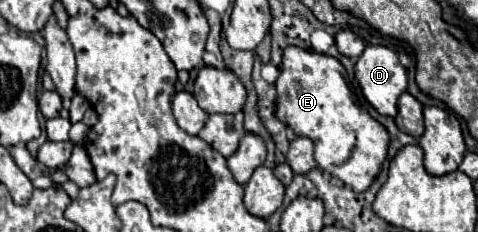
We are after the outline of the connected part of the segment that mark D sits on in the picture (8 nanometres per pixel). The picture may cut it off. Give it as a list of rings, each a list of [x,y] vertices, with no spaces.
[[[367,46],[355,62],[355,78],[365,100],[383,116],[397,116],[397,100],[407,90],[407,74],[397,52],[385,46]]]

